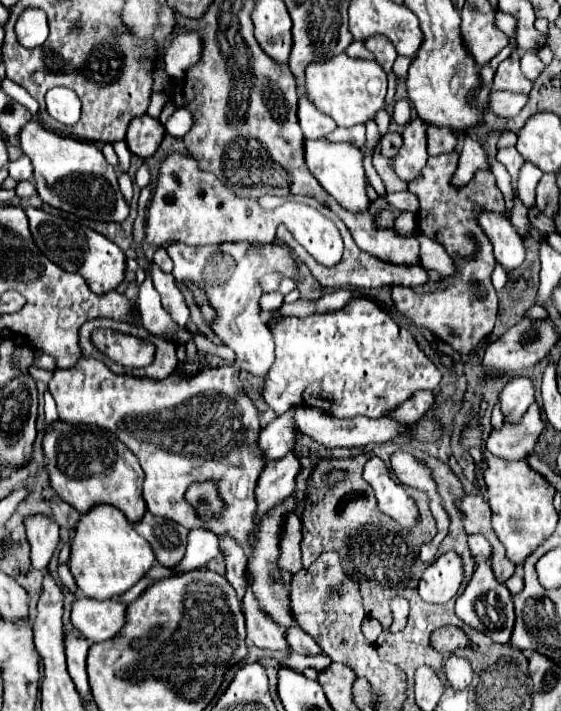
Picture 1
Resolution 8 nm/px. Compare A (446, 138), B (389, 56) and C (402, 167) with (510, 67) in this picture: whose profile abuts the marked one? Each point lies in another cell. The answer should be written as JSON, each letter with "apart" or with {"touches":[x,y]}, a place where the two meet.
{"A":"apart","B":"apart","C":"apart"}

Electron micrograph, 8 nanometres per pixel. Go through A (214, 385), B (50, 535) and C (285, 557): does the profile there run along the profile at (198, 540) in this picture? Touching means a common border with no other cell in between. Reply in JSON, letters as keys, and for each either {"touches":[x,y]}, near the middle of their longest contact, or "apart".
{"A":{"touches":[206,530]},"B":"apart","C":"apart"}

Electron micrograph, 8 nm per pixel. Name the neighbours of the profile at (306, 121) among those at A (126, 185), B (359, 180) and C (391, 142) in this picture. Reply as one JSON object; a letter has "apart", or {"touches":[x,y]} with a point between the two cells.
{"A":"apart","B":{"touches":[314,139]},"C":"apart"}

